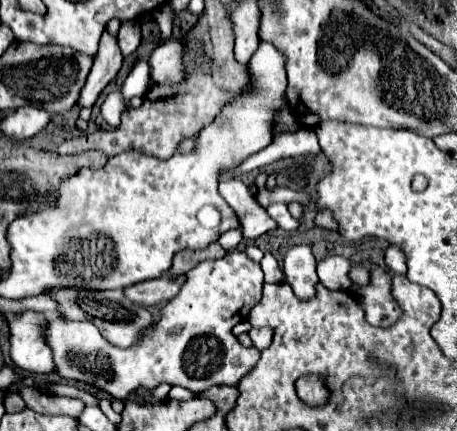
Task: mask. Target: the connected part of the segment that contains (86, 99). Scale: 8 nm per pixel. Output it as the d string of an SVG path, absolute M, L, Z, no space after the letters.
M107 30L101 36L101 46L99 46L99 54L95 60L95 68L91 68L89 78L85 88L81 90L81 98L79 98L79 106L87 106L91 108L97 100L97 96L103 92L103 88L115 80L119 68L123 62L123 54L117 46L117 36L109 34Z

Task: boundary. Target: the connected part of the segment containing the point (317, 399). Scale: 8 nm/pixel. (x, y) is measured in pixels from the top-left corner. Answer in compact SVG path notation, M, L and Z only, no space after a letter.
M299 378L297 380L297 394L303 402L309 402L309 404L321 404L325 398L327 398L327 390L325 386L321 386L321 380L319 378Z

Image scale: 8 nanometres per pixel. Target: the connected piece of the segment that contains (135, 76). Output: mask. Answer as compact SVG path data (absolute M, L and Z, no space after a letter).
M141 58L137 60L137 64L133 66L131 74L127 76L121 92L125 96L125 100L131 100L133 96L141 96L147 88L147 82L149 82L149 64L147 64L147 58Z

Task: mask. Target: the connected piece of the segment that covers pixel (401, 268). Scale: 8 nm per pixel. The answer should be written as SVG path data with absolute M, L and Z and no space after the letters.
M389 246L385 251L385 266L391 274L405 274L405 256L397 246Z

